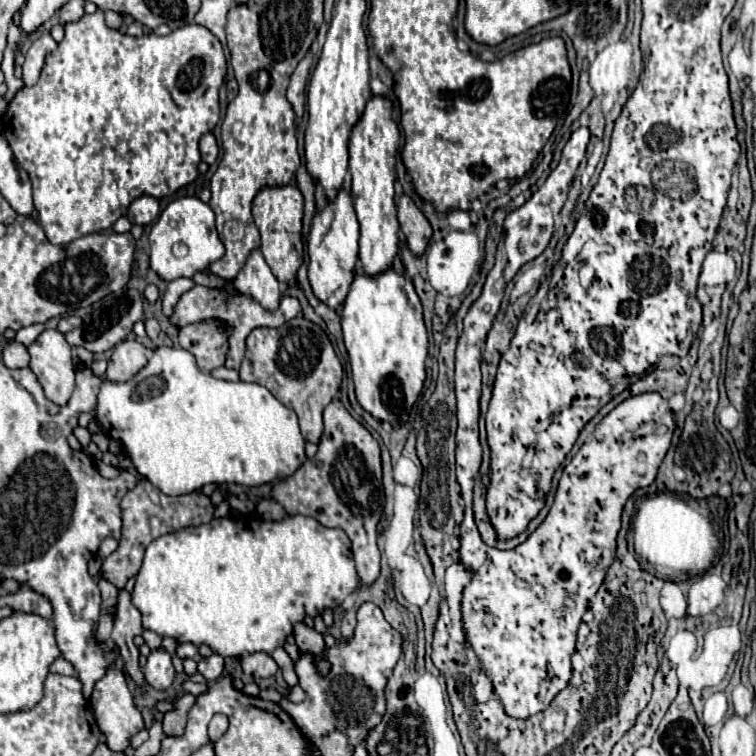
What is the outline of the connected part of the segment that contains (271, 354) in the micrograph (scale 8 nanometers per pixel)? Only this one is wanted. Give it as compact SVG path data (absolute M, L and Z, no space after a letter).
M297 315L295 319L283 323L283 327L263 327L251 331L239 375L243 381L267 387L285 407L293 409L299 417L303 437L311 443L319 443L323 433L323 409L339 393L343 379L342 364L327 333L319 325L311 323L303 315Z

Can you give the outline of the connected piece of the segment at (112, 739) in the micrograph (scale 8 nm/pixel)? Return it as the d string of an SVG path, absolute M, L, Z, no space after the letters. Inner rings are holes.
M111 667L107 675L101 681L97 681L93 695L91 695L91 707L93 707L93 715L95 715L99 729L107 735L107 747L111 747L111 751L125 751L131 745L131 737L137 735L141 729L145 729L143 717L139 709L135 707L133 697L127 689L127 681L123 673L119 673L115 667ZM97 707L103 707L103 709L97 711Z

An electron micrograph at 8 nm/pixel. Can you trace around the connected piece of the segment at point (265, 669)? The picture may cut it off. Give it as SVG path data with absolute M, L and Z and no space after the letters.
M251 653L241 659L243 673L253 677L271 677L277 671L277 663L267 653Z

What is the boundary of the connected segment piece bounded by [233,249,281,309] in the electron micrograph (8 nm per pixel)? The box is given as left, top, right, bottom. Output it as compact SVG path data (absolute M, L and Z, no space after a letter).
M259 249L251 251L251 255L247 257L247 263L239 271L239 275L233 279L233 287L239 293L245 293L257 299L265 309L279 307L279 299L281 299L279 281L271 273Z

